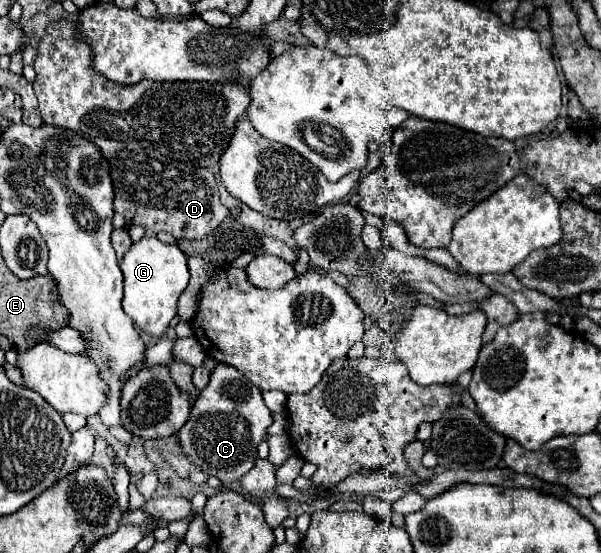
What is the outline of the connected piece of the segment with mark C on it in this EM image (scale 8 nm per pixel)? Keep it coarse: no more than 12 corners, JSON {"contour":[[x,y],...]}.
{"contour":[[217,364],[177,438],[227,484],[253,468],[273,416]]}

